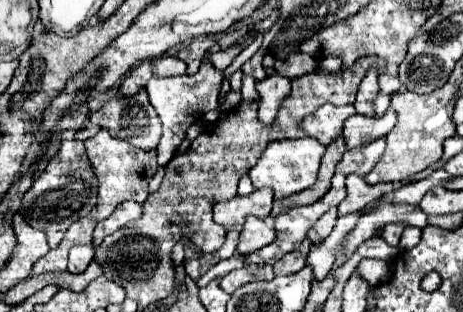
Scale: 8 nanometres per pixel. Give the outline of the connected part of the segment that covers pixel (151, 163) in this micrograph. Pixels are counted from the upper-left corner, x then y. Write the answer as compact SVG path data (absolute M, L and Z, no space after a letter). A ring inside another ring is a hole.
M100 129L98 135L94 135L92 139L86 141L86 151L88 151L90 163L94 167L94 173L100 179L98 203L96 203L96 207L86 217L82 217L82 221L74 223L66 231L66 237L62 239L62 243L58 245L58 249L48 251L42 259L36 261L36 265L32 267L32 275L46 273L46 271L64 271L66 263L68 263L68 251L70 251L70 247L92 243L92 233L94 233L96 223L102 221L102 219L106 219L106 217L110 217L118 203L128 201L128 199L132 199L136 203L144 203L146 197L148 197L148 181L150 181L150 177L158 169L158 161L156 161L156 151L154 149L152 151L138 149L138 147L130 145L128 141L112 137L108 129Z

